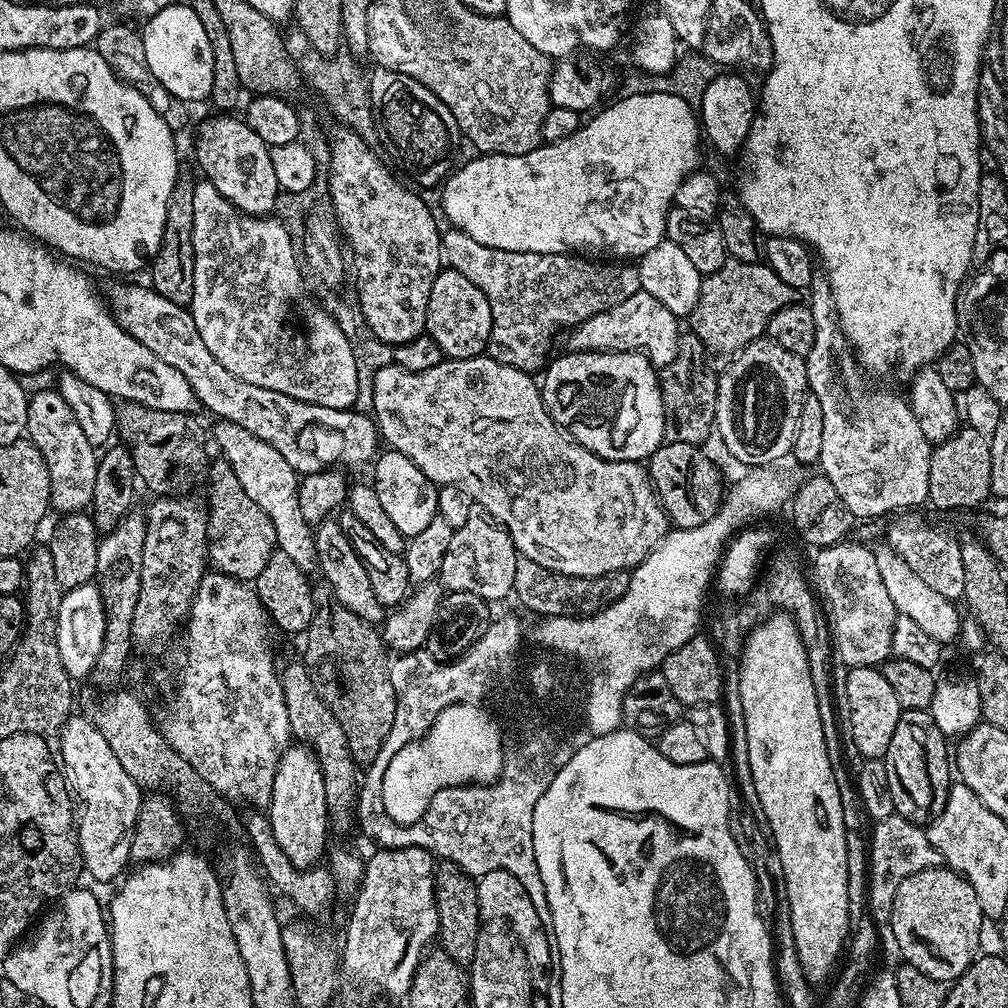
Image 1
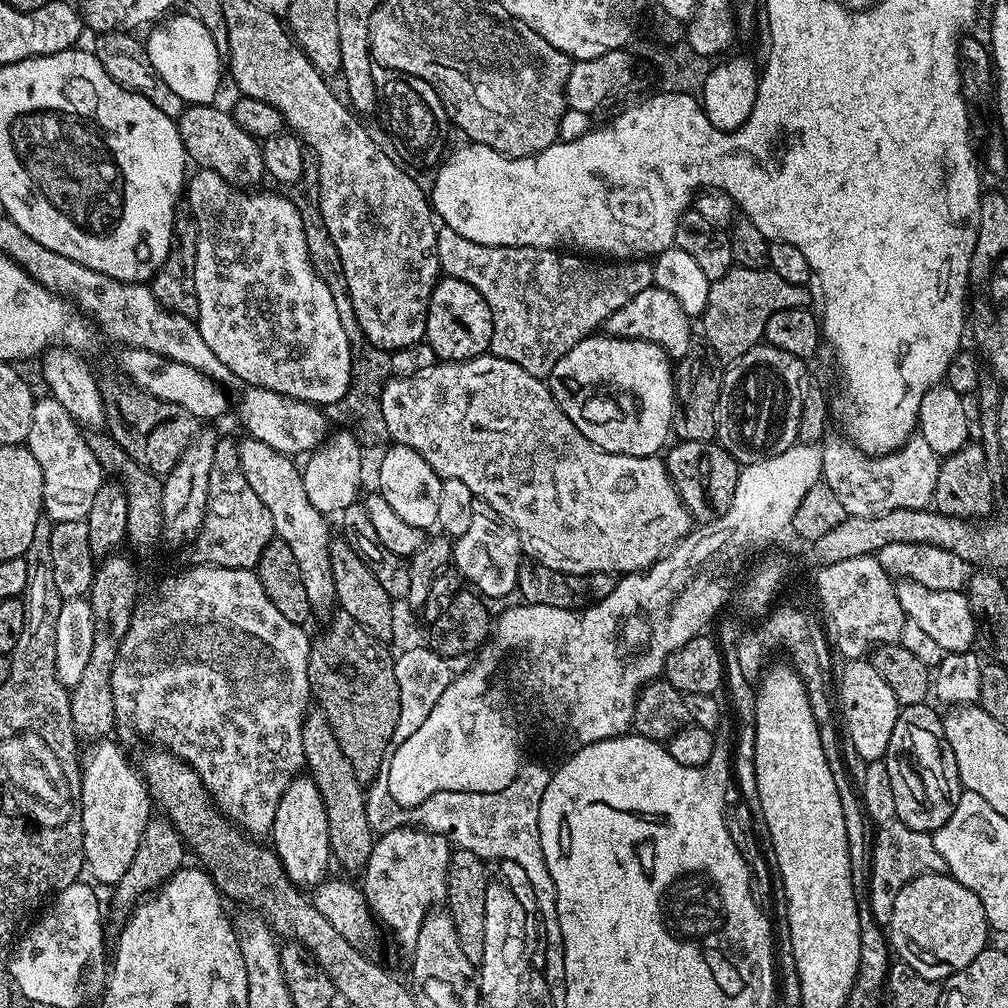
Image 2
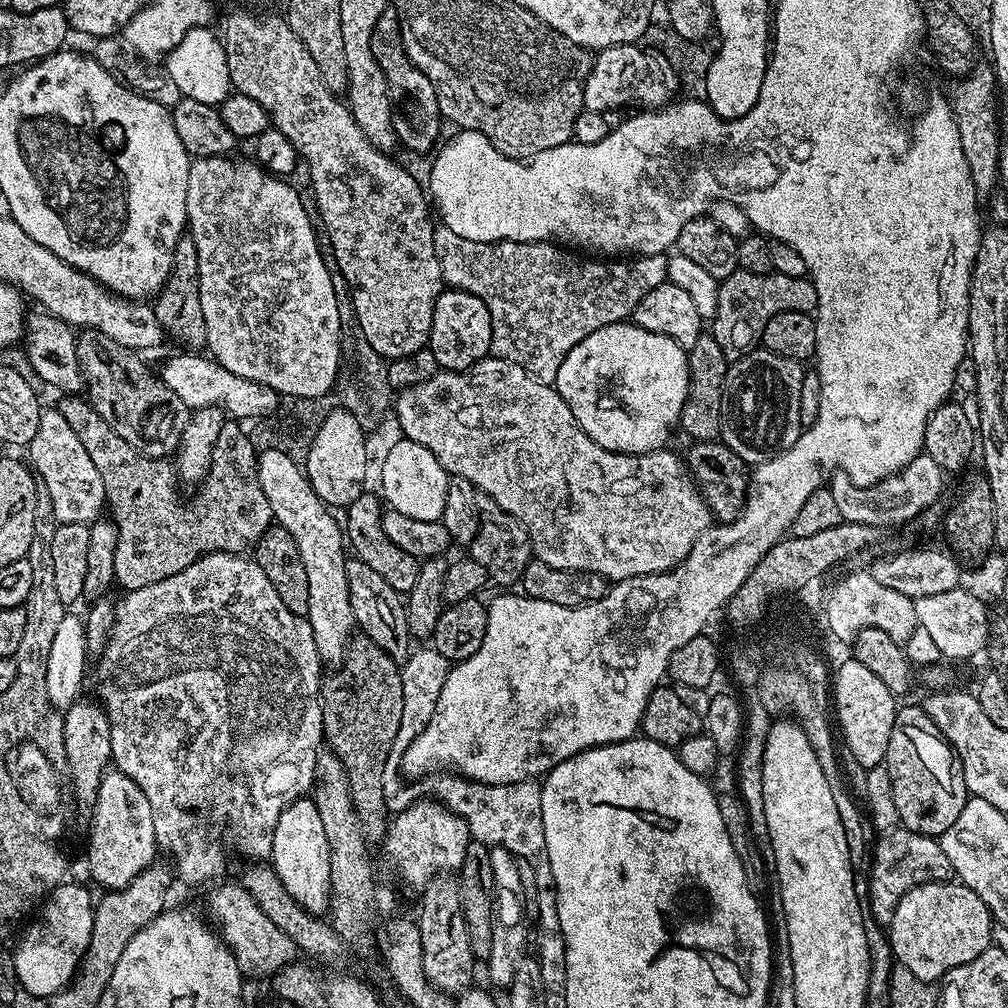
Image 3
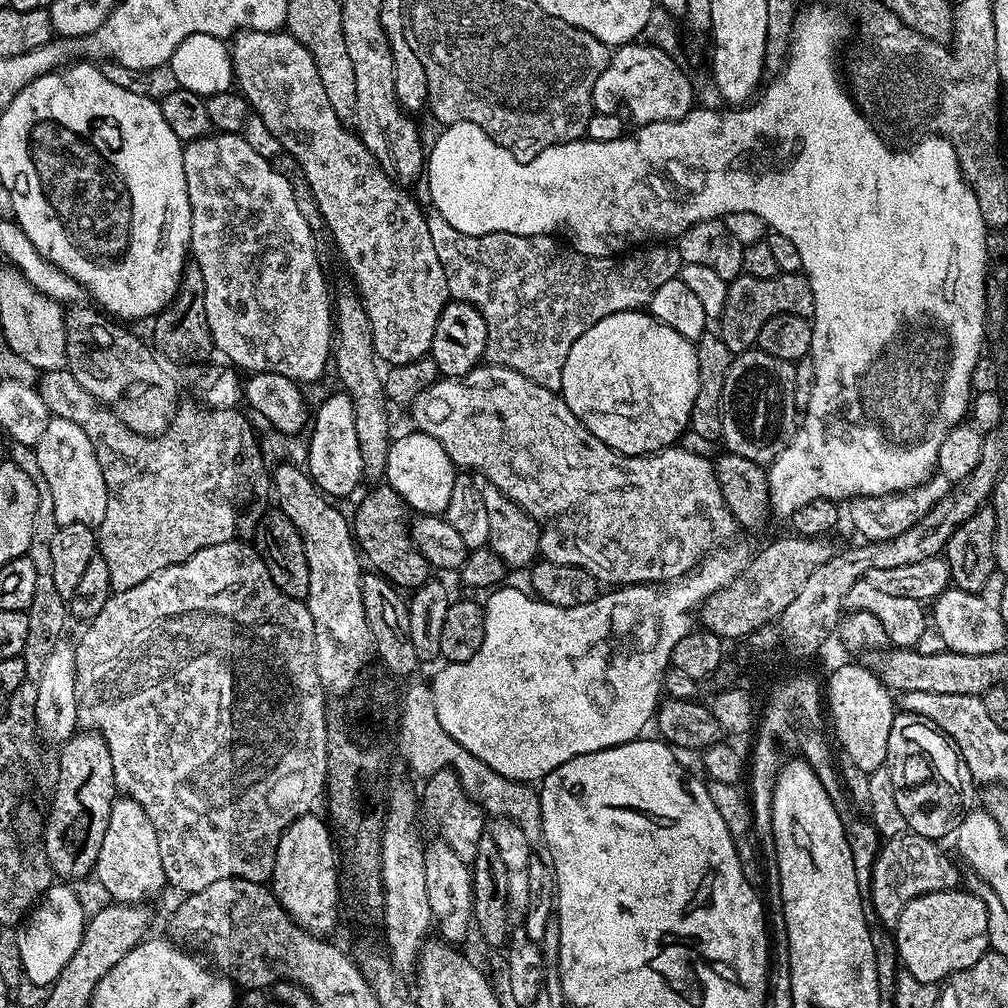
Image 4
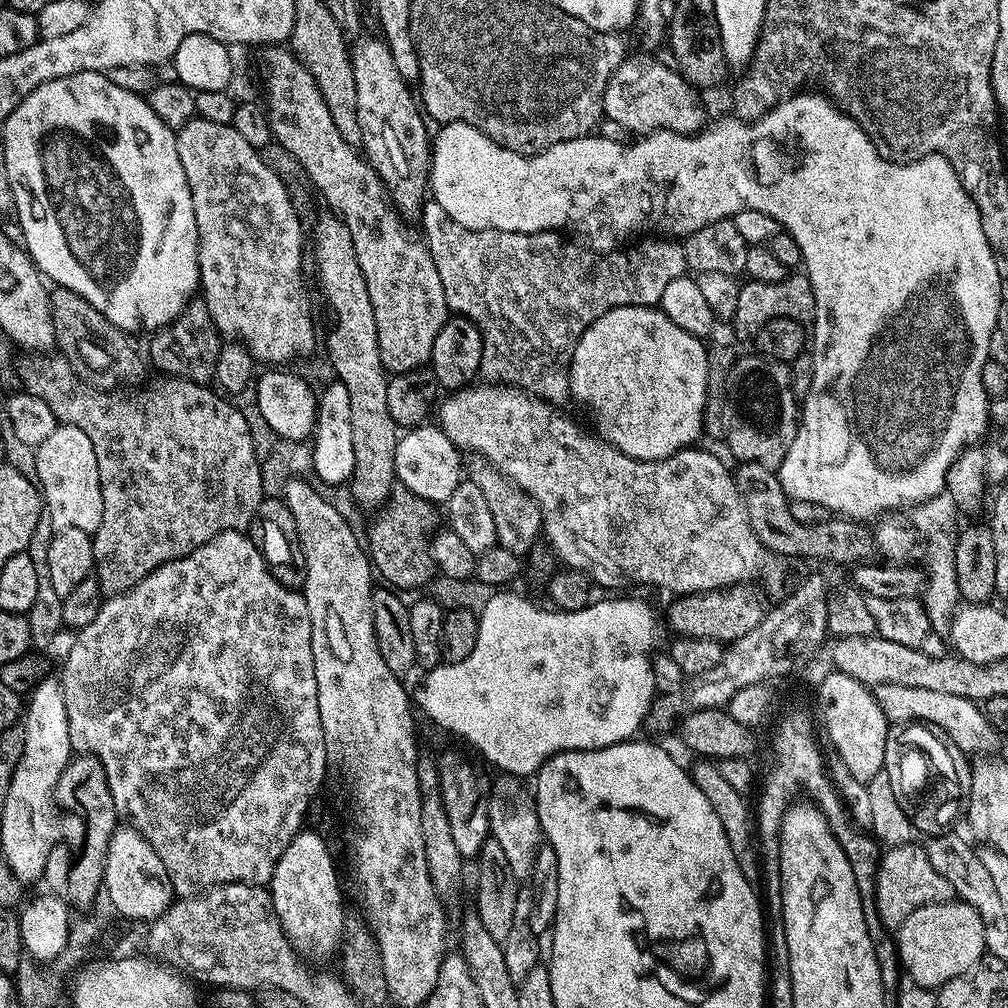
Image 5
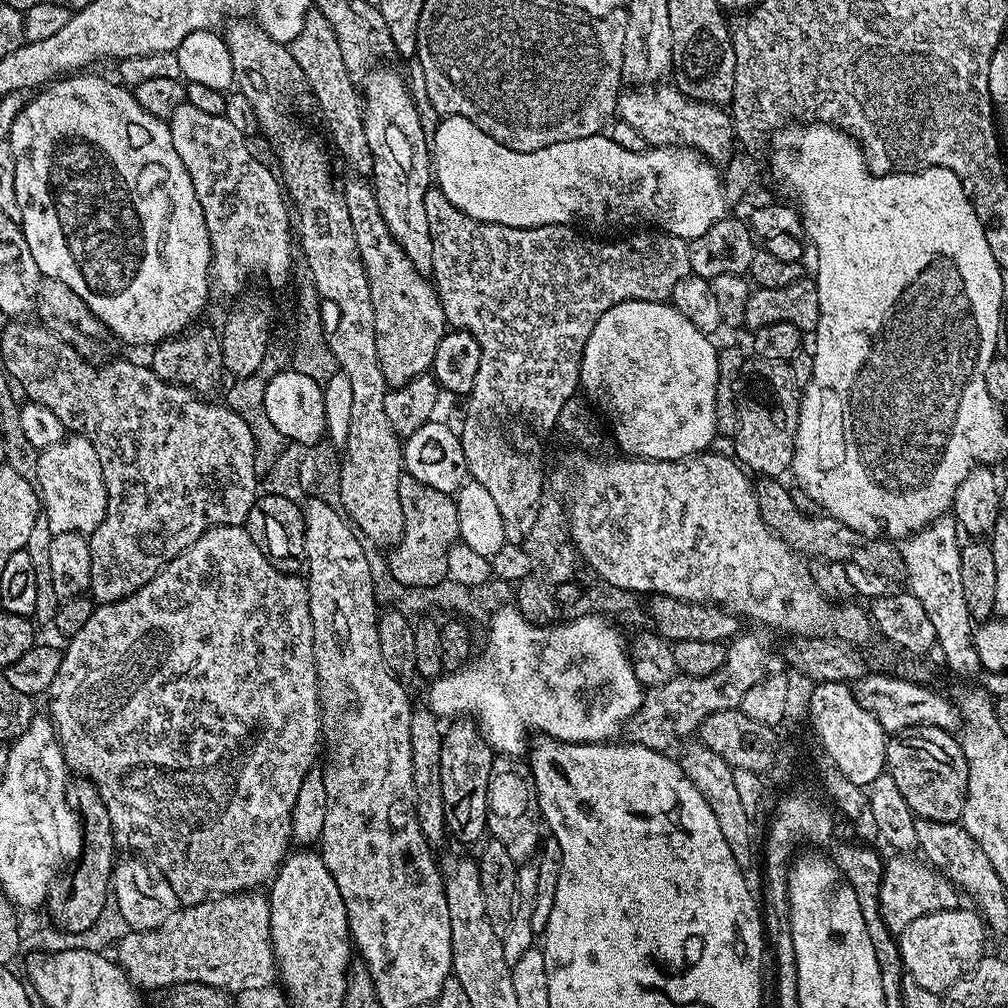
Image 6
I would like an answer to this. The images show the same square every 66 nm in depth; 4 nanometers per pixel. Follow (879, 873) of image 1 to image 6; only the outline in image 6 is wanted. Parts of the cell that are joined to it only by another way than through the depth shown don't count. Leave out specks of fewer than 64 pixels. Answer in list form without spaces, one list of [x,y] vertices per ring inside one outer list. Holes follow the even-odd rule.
[[[892,854],[884,861],[884,873],[880,883],[880,913],[882,922],[893,934],[899,934],[926,914],[938,914],[938,910],[954,910],[961,907],[962,893],[931,864],[912,854]]]

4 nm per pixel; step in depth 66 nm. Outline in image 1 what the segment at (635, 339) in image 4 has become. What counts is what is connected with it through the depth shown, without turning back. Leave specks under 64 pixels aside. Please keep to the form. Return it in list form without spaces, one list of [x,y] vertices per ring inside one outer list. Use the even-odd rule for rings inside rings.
[[[565,351],[563,355],[542,372],[540,396],[553,422],[598,458],[647,461],[665,443],[660,378],[648,357],[643,352]]]

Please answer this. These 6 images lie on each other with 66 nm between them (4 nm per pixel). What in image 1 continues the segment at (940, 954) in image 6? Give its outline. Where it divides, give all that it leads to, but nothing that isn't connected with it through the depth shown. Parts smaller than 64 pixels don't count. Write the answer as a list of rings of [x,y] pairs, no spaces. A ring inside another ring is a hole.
[[[947,866],[918,870],[918,874],[910,874],[910,878],[906,878],[902,886],[898,886],[898,894],[894,894],[890,931],[904,955],[903,963],[922,970],[922,974],[930,974],[930,978],[935,980],[954,982],[972,965],[981,951],[980,931],[984,924],[986,925],[986,917],[982,914],[982,906],[978,906],[978,894],[974,894],[974,886],[970,886],[964,876]]]

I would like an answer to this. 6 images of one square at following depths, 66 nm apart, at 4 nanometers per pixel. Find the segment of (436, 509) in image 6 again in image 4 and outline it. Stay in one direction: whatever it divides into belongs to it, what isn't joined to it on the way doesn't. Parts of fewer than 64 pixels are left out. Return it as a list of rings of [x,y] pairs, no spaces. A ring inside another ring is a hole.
[[[381,483],[373,492],[368,492],[360,500],[356,513],[351,513],[350,527],[354,543],[363,559],[373,564],[377,573],[384,576],[400,590],[415,590],[430,579],[430,567],[426,558],[412,544],[409,525],[404,520],[406,505],[404,499],[388,485]]]

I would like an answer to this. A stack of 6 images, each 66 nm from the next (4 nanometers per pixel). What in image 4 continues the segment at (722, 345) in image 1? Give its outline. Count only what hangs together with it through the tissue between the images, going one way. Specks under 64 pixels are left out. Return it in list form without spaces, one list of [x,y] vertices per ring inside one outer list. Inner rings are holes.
[[[803,271],[781,272],[774,278],[737,276],[728,285],[726,310],[722,310],[720,315],[718,334],[729,350],[739,354],[756,341],[758,330],[778,314],[798,314],[809,318],[814,314],[814,290],[810,290],[810,282]]]

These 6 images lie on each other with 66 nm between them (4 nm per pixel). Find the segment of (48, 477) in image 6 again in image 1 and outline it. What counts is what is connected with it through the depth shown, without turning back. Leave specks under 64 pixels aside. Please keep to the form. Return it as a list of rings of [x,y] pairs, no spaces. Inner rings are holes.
[[[58,390],[52,392],[32,392],[29,404],[29,422],[26,431],[27,439],[39,450],[46,466],[50,470],[51,507],[57,513],[83,512],[91,503],[94,493],[94,478],[98,459],[97,449],[86,442],[74,410],[66,406],[66,398]]]

